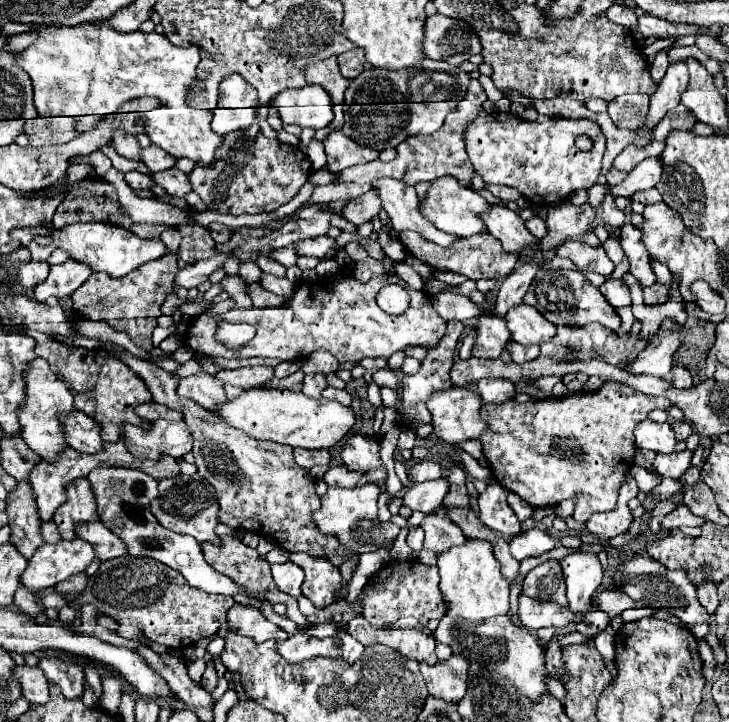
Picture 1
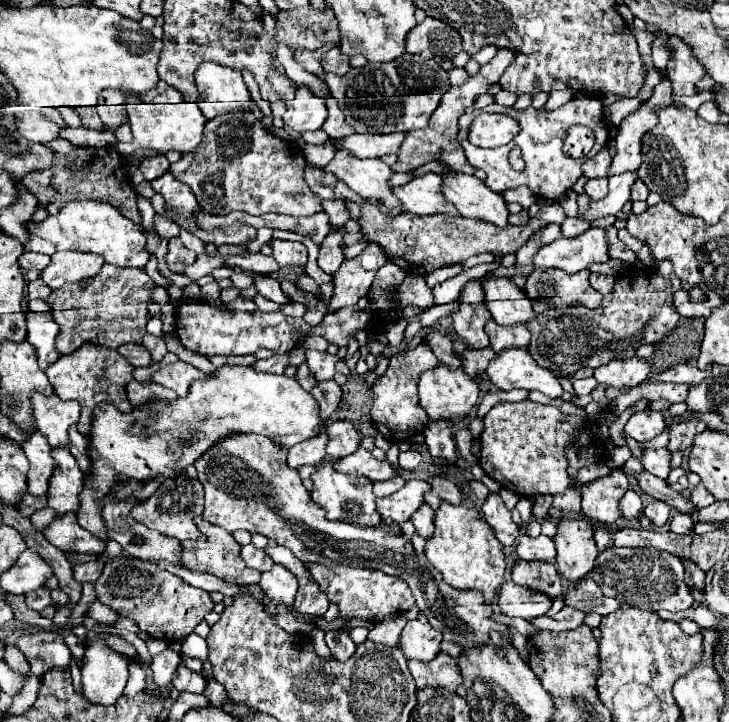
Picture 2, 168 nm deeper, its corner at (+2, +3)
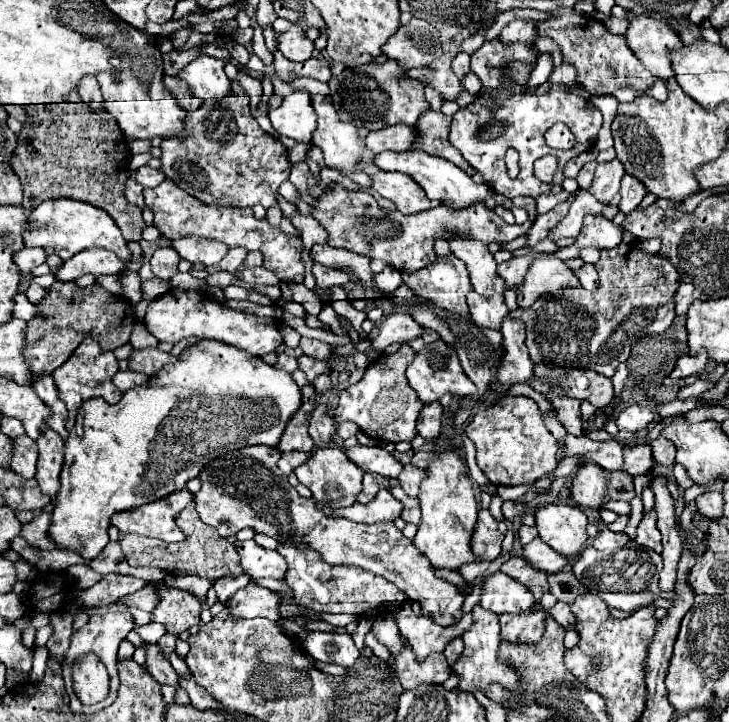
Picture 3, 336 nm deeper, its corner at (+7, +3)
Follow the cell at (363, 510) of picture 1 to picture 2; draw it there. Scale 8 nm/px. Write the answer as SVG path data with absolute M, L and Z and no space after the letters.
M323 462L317 466L315 474L311 474L311 480L311 498L315 504L327 510L327 518L343 518L345 522L355 522L357 526L377 526L383 520L375 510L375 496L371 492L373 482L369 478L361 474L337 472L331 462Z

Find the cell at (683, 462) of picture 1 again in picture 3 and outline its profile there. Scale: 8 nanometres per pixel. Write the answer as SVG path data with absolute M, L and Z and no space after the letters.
M632 442L632 450L624 450L624 472L630 476L646 474L654 466L652 448L646 444Z

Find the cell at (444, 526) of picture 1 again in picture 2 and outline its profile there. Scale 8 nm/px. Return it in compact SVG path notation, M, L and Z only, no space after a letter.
M427 502L411 516L411 522L415 524L415 530L417 530L423 538L429 538L429 536L431 536L431 530L435 530L435 526L433 526L433 516L435 516L435 512L433 512L431 506L427 506Z

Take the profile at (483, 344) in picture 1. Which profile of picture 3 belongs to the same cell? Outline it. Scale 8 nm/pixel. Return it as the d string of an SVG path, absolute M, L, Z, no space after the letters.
M454 256L450 258L436 258L434 264L430 264L428 268L424 270L418 270L418 272L410 272L410 274L402 274L402 280L404 284L408 284L419 299L424 299L426 302L430 302L432 306L440 308L440 310L446 310L446 312L452 312L456 314L458 318L470 318L470 310L468 310L468 304L466 304L466 294L472 290L472 284L468 280L468 271L466 264Z

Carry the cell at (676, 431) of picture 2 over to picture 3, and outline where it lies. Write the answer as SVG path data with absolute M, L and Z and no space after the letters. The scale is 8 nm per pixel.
M658 436L652 442L652 456L662 466L674 466L674 458L676 458L676 446L674 446L674 442L670 442L664 436Z

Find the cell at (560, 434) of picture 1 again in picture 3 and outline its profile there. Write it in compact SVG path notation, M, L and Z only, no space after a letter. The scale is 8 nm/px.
M510 396L494 406L474 412L466 426L468 438L476 446L476 462L494 486L534 484L540 476L554 472L556 440L544 426L538 404L526 396Z

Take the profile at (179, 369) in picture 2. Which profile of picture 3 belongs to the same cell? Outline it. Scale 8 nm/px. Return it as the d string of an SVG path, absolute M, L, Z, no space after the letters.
M144 348L144 350L134 350L128 362L134 372L156 376L166 364L176 362L176 358L172 354L158 350L158 348Z

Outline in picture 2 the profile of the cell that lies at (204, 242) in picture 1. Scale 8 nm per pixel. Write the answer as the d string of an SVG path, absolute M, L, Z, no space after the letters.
M179 238L169 240L169 252L167 252L167 266L171 272L183 274L183 270L195 262L195 252L187 250Z

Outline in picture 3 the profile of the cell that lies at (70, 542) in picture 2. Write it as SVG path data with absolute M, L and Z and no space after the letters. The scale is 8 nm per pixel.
M42 512L42 514L38 514L32 522L28 522L28 524L22 526L22 536L24 536L32 546L36 546L36 548L40 548L40 550L54 550L54 548L58 548L58 546L56 546L54 540L50 538L48 530L50 530L50 512Z

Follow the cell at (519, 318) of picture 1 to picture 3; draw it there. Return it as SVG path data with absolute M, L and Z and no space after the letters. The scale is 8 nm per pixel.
M454 236L448 240L448 244L452 254L468 266L472 288L478 290L480 296L506 292L506 282L502 282L502 278L498 276L494 256L488 252L484 242Z

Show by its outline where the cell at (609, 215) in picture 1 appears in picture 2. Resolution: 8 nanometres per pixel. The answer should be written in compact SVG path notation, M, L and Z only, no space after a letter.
M591 178L585 184L585 192L589 194L589 198L603 198L607 194L607 178Z

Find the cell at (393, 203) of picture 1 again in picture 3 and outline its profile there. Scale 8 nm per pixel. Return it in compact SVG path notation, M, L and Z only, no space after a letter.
M320 94L312 96L312 106L314 106L316 114L318 114L318 128L312 134L312 142L322 148L324 164L328 168L334 168L338 172L358 172L360 162L372 162L374 154L366 148L364 140L356 134L354 124L340 122L340 118L338 118L332 102L330 102L330 96L320 96Z

